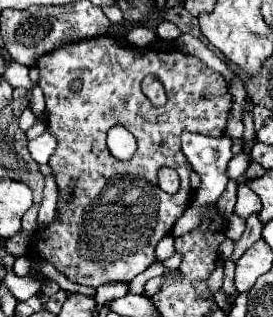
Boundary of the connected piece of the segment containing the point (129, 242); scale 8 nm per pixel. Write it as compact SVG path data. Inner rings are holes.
M110 37L82 39L66 47L58 47L44 55L36 67L40 69L40 87L46 99L48 111L48 131L56 137L58 147L52 153L48 165L56 177L60 199L56 207L56 217L48 227L38 229L30 241L30 255L52 263L70 281L100 287L114 281L130 281L154 263L154 249L162 237L166 237L178 217L190 203L190 163L180 149L182 131L199 133L211 137L222 137L226 129L226 119L230 113L230 99L222 97L224 77L218 71L210 71L200 59L192 55L182 55L180 51L154 51L140 47L122 47ZM146 75L159 79L166 91L166 105L154 107L140 89ZM82 79L82 89L78 93L70 91L70 81ZM112 125L126 127L138 141L138 149L128 161L112 157L106 147L106 133ZM160 167L172 167L180 177L180 191L176 195L164 193L156 183L156 173Z

